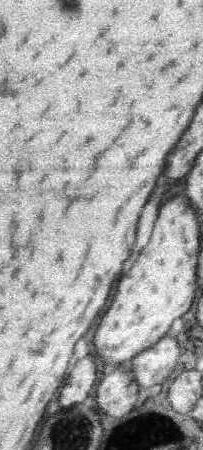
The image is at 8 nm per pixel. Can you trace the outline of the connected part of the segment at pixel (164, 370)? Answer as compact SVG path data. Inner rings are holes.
M169 333L163 335L153 346L130 358L127 365L134 376L134 381L141 388L165 382L179 358L177 342Z

